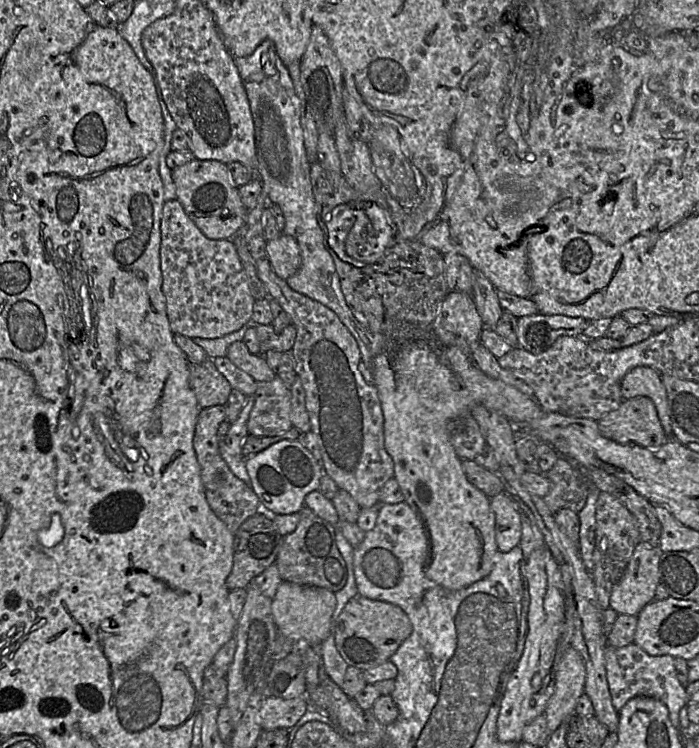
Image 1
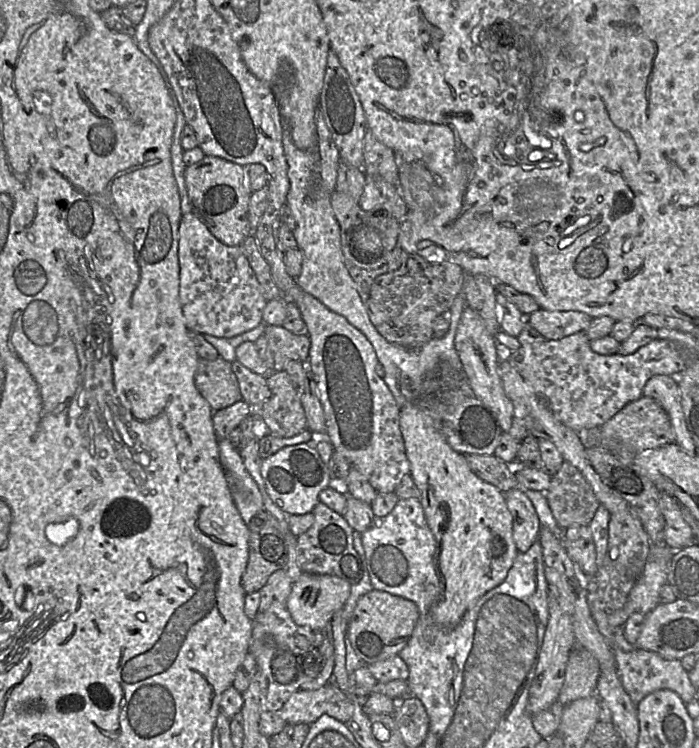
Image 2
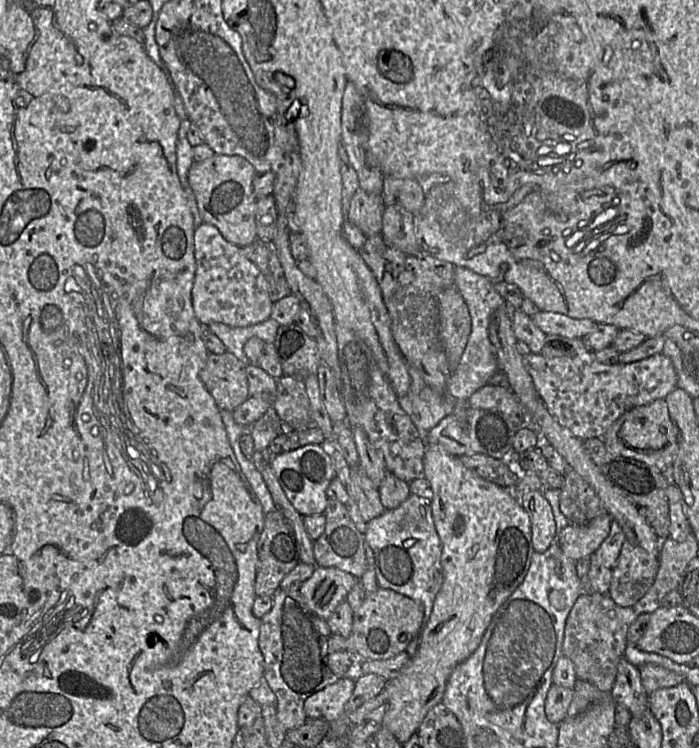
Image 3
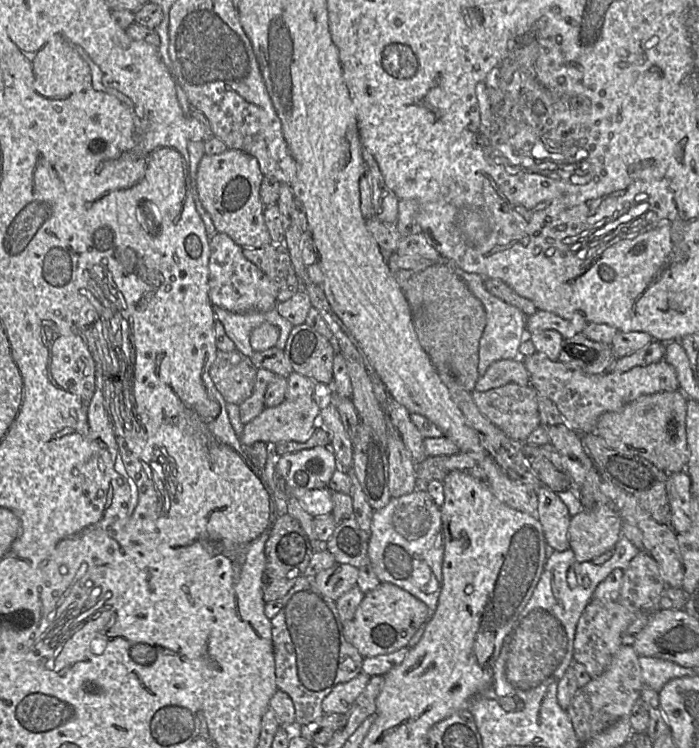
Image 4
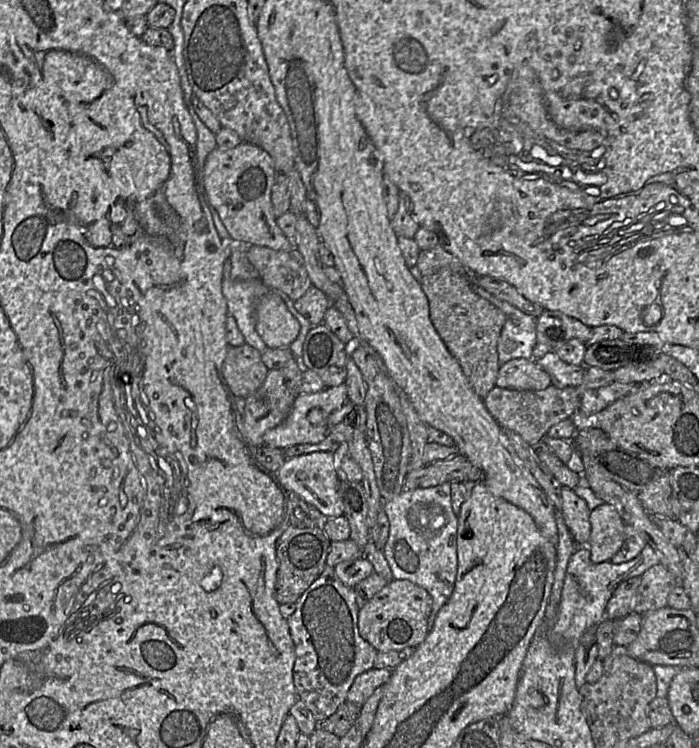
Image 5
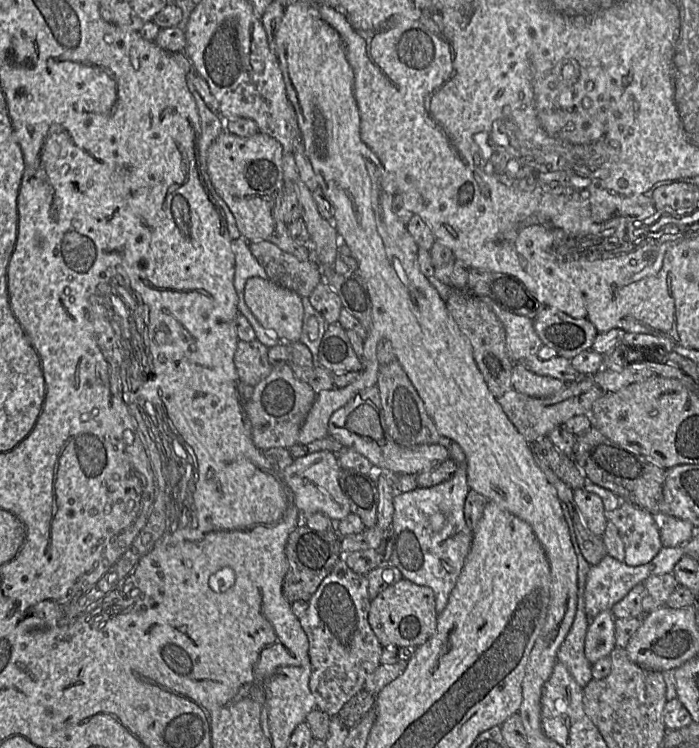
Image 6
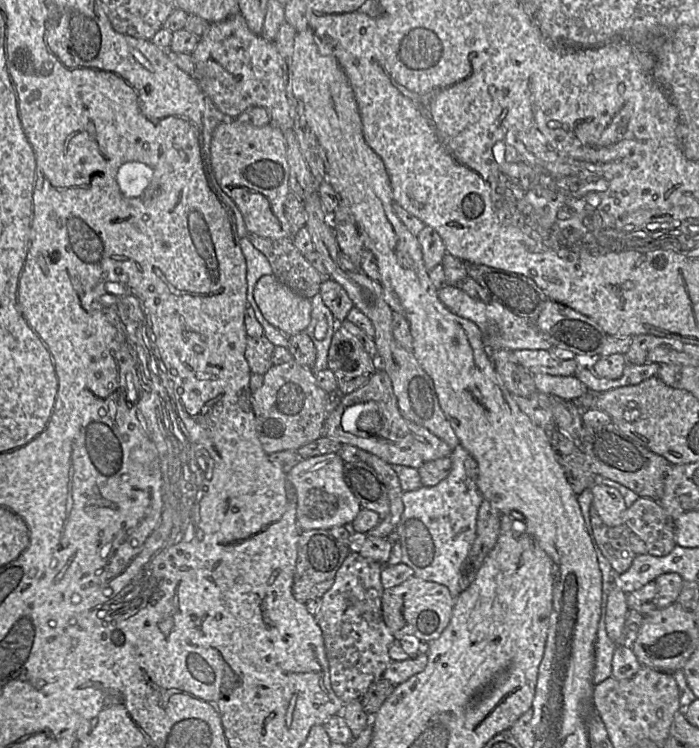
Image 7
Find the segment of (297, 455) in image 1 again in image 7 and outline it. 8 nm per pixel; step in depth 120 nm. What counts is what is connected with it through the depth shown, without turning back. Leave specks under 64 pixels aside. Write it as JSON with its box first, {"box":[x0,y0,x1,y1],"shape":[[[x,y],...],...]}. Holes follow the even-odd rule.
{"box":[288,453,362,531],"shape":[[[338,453],[300,460],[288,473],[297,497],[297,524],[301,531],[350,524],[362,509],[343,478],[344,461]]]}

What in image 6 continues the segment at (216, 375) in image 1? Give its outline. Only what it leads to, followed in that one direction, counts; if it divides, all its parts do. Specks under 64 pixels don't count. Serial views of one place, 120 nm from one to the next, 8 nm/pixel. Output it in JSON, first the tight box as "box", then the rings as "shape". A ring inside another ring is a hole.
{"box":[233,339,273,386],"shape":[[[257,339],[237,341],[233,362],[239,383],[255,386],[271,373],[273,366],[268,361],[268,350]]]}

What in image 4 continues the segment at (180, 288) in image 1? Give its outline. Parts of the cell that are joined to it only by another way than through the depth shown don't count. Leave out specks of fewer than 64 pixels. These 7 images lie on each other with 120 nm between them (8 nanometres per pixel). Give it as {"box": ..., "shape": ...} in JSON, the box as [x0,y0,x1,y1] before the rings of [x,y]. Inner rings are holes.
{"box":[208,232,277,312],"shape":[[[217,232],[210,238],[208,292],[213,307],[232,312],[267,312],[277,305],[277,290],[269,277],[243,254],[243,249],[227,234]]]}

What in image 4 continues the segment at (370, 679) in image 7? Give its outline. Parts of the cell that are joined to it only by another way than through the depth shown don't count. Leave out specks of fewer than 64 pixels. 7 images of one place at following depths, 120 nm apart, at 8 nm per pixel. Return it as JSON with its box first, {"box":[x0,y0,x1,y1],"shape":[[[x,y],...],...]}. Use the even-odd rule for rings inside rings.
{"box":[270,576,364,728],"shape":[[[313,576],[301,577],[285,595],[281,603],[279,613],[270,619],[275,678],[278,689],[287,693],[293,701],[297,728],[314,722],[325,714],[321,707],[323,699],[336,685],[348,682],[362,672],[364,657],[345,639],[343,623],[336,608],[336,601],[321,594],[315,585]]]}

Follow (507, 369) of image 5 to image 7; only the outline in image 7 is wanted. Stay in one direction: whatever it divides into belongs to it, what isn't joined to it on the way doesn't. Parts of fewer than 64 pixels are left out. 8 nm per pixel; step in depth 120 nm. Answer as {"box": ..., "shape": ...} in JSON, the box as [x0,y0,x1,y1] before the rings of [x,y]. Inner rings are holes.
{"box":[533,374,589,400],"shape":[[[548,374],[533,375],[538,393],[547,396],[558,397],[562,400],[575,400],[589,389],[575,375],[573,376],[552,376]]]}

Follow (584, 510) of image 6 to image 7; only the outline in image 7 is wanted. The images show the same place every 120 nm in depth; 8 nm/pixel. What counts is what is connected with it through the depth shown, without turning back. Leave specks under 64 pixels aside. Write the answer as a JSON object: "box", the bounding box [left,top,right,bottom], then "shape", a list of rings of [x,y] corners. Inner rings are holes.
{"box":[591,485,627,526],"shape":[[[594,485],[591,492],[592,507],[606,526],[624,524],[627,505],[619,490],[605,485]]]}

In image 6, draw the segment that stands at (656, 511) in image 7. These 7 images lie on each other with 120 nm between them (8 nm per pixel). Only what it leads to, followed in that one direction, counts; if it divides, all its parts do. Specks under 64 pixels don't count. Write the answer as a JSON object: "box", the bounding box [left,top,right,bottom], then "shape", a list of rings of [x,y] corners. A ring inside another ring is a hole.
{"box":[605,502,663,566],"shape":[[[622,502],[613,511],[605,511],[606,518],[618,529],[624,544],[624,559],[629,566],[651,561],[663,547],[658,517],[629,502]]]}

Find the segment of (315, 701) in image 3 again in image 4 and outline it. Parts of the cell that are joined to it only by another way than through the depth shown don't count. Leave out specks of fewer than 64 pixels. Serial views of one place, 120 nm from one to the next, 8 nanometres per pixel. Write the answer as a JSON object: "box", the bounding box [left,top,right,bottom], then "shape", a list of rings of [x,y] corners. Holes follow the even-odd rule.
{"box":[322,672,370,714],"shape":[[[361,672],[350,681],[336,685],[322,701],[323,712],[325,714],[347,714],[365,689],[370,677]]]}

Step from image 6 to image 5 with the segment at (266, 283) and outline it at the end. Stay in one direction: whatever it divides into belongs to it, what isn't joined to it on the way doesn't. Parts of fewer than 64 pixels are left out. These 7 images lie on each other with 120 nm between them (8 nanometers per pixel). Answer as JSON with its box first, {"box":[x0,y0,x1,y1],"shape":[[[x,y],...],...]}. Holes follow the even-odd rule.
{"box":[256,292,299,348],"shape":[[[268,292],[257,302],[256,331],[267,348],[287,348],[299,333],[299,322],[289,311],[285,297]]]}

